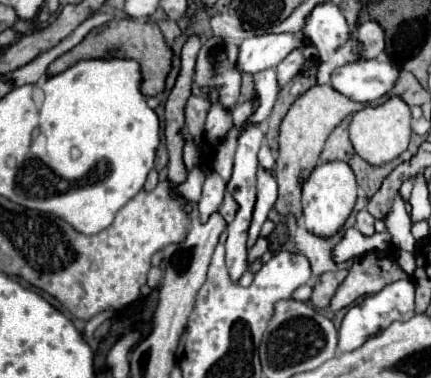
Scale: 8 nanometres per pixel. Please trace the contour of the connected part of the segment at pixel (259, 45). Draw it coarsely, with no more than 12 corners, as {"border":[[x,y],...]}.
{"border":[[301,33],[243,39],[235,69],[255,75],[277,67]]}

